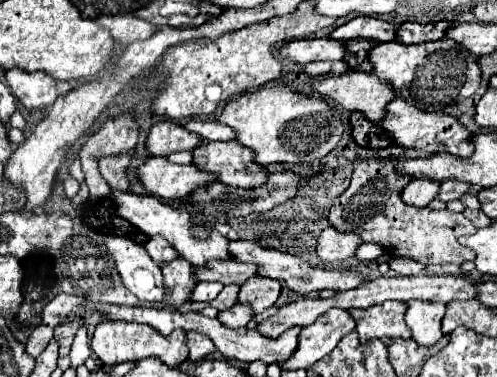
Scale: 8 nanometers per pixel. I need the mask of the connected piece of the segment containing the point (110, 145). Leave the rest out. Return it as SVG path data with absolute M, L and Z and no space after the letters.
M123 114L123 116L117 116L115 120L107 122L81 148L79 160L83 166L85 182L91 192L87 206L97 204L101 198L107 198L111 192L109 184L99 174L99 160L105 156L117 156L121 152L133 150L133 146L137 144L137 132L139 132L137 122L129 114Z

